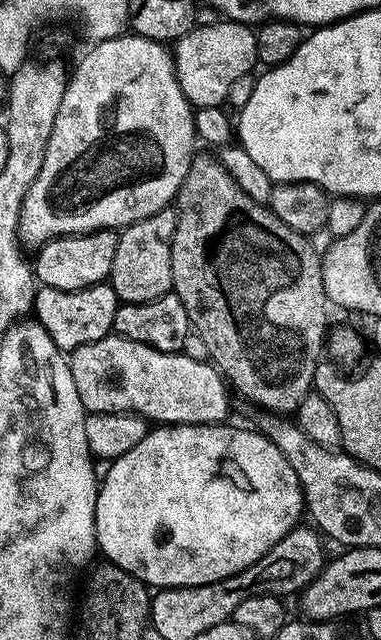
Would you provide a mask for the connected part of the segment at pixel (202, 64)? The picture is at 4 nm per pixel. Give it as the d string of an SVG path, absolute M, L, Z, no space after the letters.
M221 20L222 22L210 22L207 26L195 25L186 31L181 38L173 43L174 75L178 78L180 88L184 96L190 102L191 107L222 106L230 97L230 89L237 78L243 77L250 66L250 58L256 54L256 34L249 30L247 23L242 20Z

